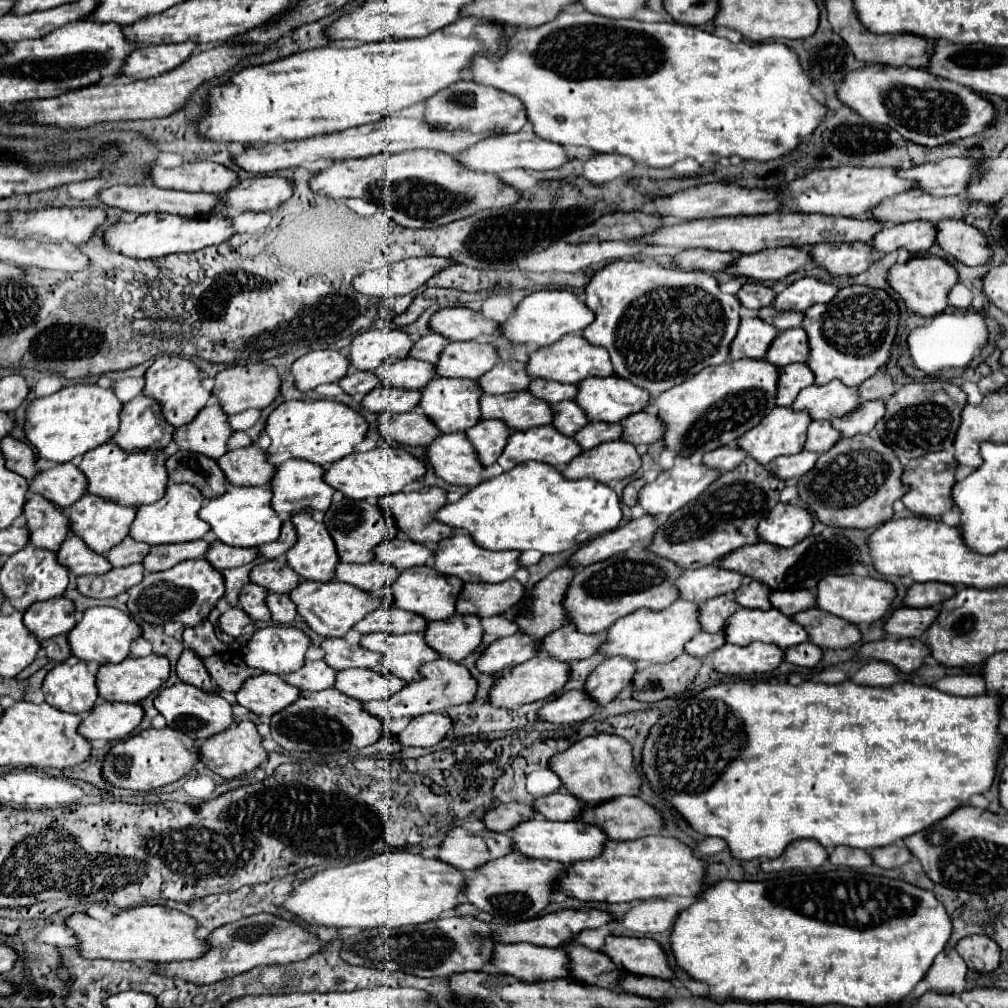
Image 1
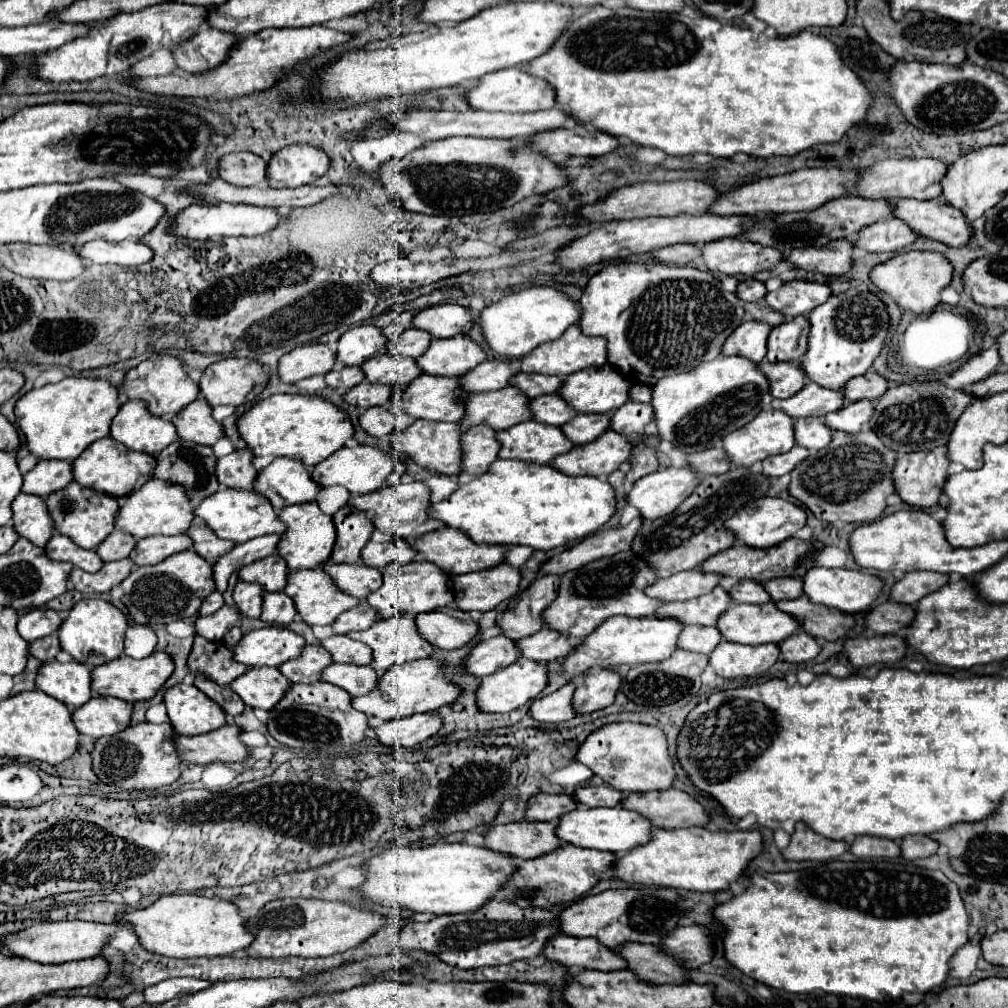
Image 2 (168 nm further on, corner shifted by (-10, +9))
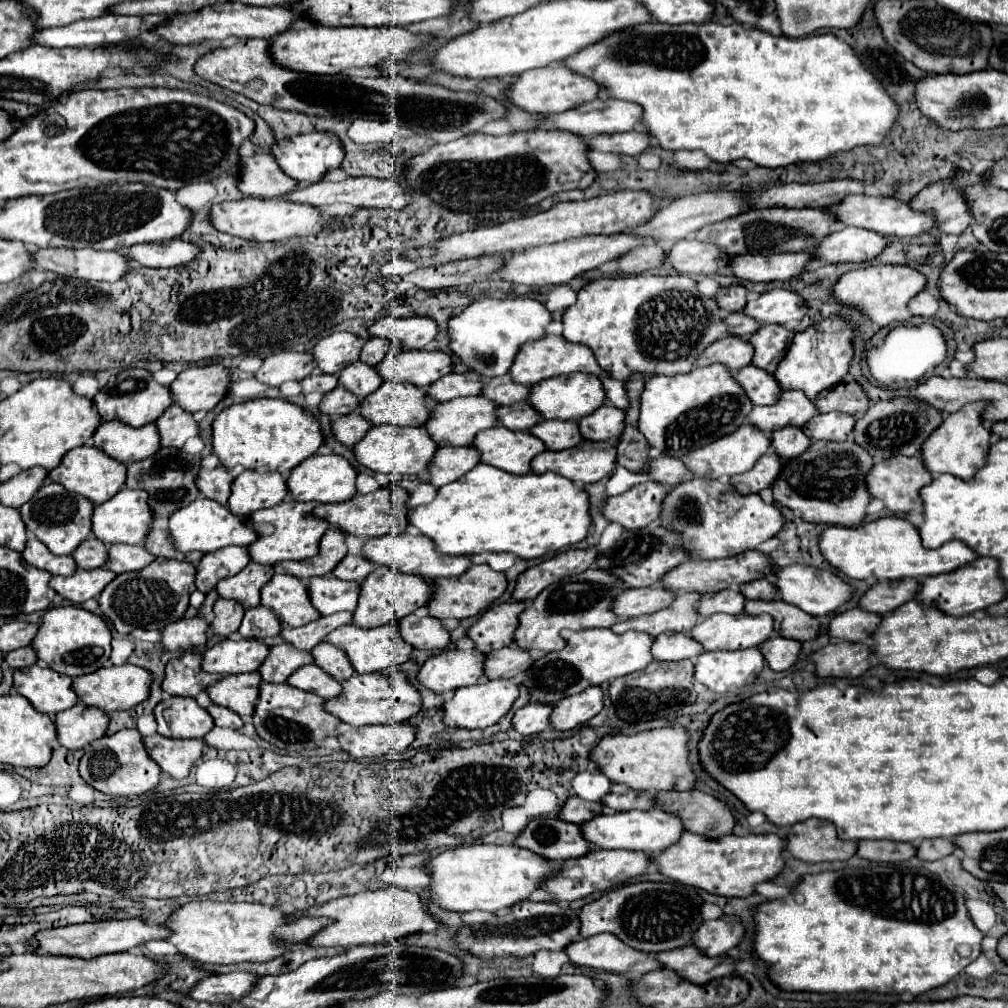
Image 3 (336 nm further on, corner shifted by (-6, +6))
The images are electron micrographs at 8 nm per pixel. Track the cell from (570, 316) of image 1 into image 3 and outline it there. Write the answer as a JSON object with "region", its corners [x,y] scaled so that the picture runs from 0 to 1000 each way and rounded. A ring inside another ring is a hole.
{"region":[[[524,294],[512,296],[478,296],[466,302],[456,313],[446,315],[444,331],[446,331],[446,345],[448,349],[470,369],[484,379],[490,373],[500,373],[516,343],[526,337],[536,337],[542,333],[542,323],[548,319],[548,312],[544,306]]]}

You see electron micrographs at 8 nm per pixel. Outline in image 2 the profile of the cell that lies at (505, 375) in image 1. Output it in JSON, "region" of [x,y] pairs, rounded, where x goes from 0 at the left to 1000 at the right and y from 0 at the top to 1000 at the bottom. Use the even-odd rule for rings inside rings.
{"region":[[[482,358],[470,364],[470,368],[464,368],[458,372],[456,382],[462,386],[462,390],[482,390],[492,388],[496,384],[502,384],[506,378],[506,364],[500,358]]]}

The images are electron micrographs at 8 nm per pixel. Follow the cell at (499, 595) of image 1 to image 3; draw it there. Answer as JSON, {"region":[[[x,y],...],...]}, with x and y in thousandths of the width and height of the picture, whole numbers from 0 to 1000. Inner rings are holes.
{"region":[[[478,560],[478,562],[466,562],[458,571],[452,571],[452,573],[437,573],[437,575],[433,575],[433,581],[435,581],[433,589],[425,597],[425,609],[438,613],[438,615],[442,615],[442,613],[458,615],[458,613],[474,611],[490,595],[494,595],[500,589],[504,575],[498,567],[492,567],[486,562]]]}

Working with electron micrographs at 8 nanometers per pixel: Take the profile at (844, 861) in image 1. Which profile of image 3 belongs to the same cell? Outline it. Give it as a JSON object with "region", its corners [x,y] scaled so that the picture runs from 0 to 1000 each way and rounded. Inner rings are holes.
{"region":[[[853,833],[851,845],[853,851],[867,853],[867,855],[893,855],[901,853],[909,847],[905,837],[897,835],[881,835],[881,833]]]}

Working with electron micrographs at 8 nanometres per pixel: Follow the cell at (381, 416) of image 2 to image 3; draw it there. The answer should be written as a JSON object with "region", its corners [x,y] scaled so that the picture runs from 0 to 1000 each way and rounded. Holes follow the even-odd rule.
{"region":[[[347,409],[343,413],[337,413],[329,419],[329,427],[331,433],[343,440],[343,442],[351,442],[355,440],[363,429],[369,425],[369,419],[365,419],[357,409]]]}

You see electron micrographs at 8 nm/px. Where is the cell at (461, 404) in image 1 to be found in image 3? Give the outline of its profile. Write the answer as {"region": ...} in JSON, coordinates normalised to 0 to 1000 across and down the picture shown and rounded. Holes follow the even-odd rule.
{"region":[[[381,379],[377,387],[359,397],[357,409],[369,421],[421,423],[429,415],[433,399],[407,379]]]}

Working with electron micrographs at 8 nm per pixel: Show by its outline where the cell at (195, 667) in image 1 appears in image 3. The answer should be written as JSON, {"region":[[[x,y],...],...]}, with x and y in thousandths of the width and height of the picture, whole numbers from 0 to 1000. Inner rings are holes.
{"region":[[[208,698],[208,700],[206,700],[206,706],[208,706],[208,710],[212,712],[214,720],[224,720],[224,722],[232,722],[232,724],[236,724],[236,722],[242,720],[240,712],[238,712],[236,708],[232,708],[228,702]]]}

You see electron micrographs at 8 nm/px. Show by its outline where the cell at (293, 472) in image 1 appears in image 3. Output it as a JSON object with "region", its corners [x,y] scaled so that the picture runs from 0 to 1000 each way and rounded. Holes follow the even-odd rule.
{"region":[[[242,466],[230,478],[230,490],[226,494],[226,504],[238,512],[246,514],[254,506],[270,504],[282,498],[286,492],[284,474],[272,466]]]}

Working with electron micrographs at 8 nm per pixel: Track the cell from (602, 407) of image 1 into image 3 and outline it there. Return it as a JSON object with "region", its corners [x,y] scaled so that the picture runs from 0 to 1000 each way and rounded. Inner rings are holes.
{"region":[[[571,369],[565,373],[552,373],[552,375],[544,375],[542,379],[534,379],[532,383],[528,383],[528,391],[524,393],[524,397],[542,417],[546,417],[546,415],[575,417],[575,415],[587,411],[589,407],[593,407],[595,403],[599,403],[601,387],[597,383],[597,377],[591,375],[589,371]]]}

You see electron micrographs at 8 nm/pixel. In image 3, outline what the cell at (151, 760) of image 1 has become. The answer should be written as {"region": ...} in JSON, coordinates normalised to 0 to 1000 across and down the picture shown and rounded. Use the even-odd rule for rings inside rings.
{"region":[[[135,722],[119,724],[111,730],[103,730],[91,736],[79,752],[79,770],[83,772],[83,776],[107,790],[145,788],[159,778],[159,768],[159,760],[145,746],[141,728]]]}

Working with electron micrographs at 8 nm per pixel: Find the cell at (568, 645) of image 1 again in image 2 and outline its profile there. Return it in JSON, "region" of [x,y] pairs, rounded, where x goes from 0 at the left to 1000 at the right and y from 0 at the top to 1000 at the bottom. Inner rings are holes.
{"region":[[[538,624],[532,630],[520,632],[512,638],[518,646],[520,654],[538,658],[538,656],[550,656],[550,654],[558,654],[563,650],[563,646],[569,644],[569,636],[554,630],[552,626],[546,624]]]}

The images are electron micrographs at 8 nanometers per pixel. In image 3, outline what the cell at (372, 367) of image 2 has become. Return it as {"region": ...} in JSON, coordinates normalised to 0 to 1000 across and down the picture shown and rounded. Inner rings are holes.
{"region":[[[351,359],[347,363],[343,363],[337,371],[337,381],[351,389],[357,395],[363,395],[363,391],[369,391],[371,387],[377,385],[377,381],[381,379],[381,375],[373,369],[371,363],[365,363],[361,359]]]}

